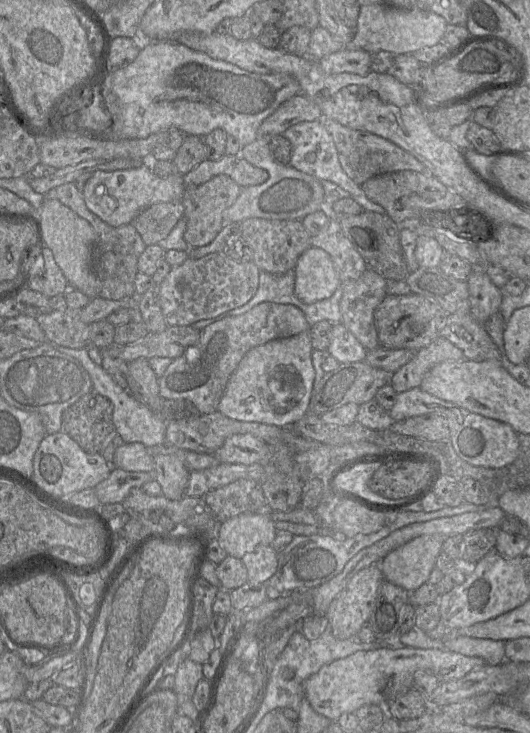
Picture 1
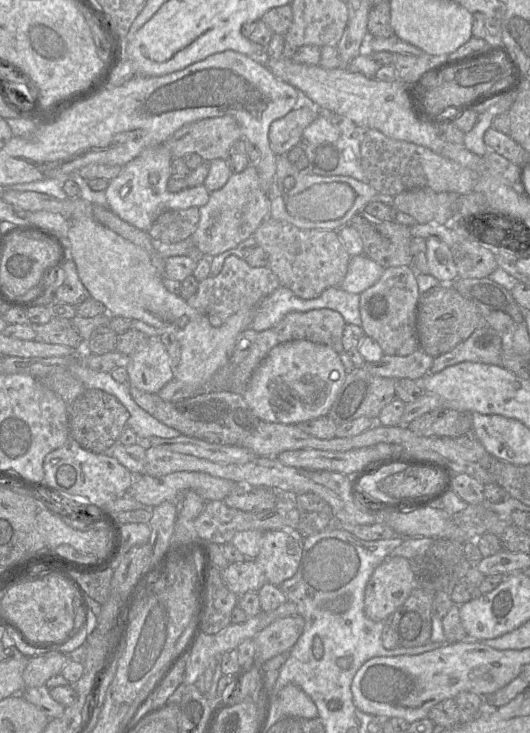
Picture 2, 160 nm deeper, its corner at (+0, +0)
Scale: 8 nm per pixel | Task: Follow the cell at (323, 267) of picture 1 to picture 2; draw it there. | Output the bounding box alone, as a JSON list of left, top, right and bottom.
[340,254,384,295]

